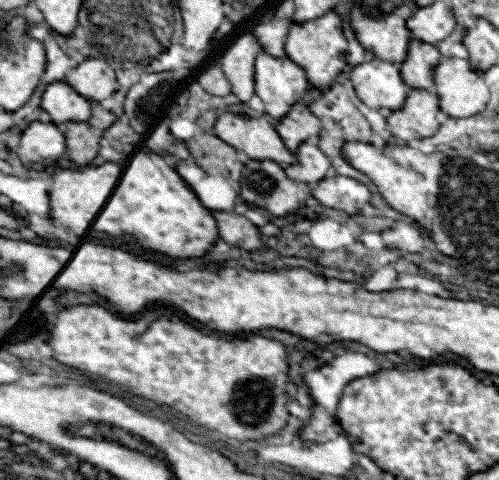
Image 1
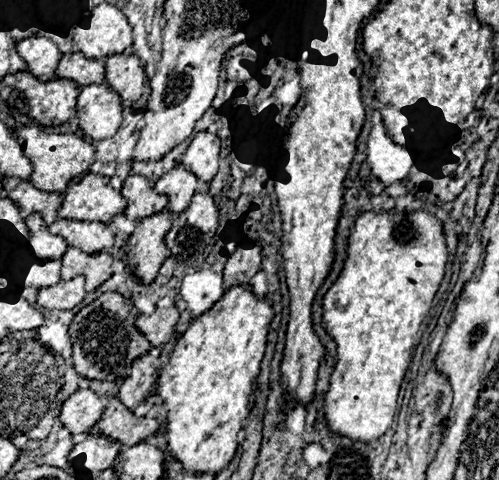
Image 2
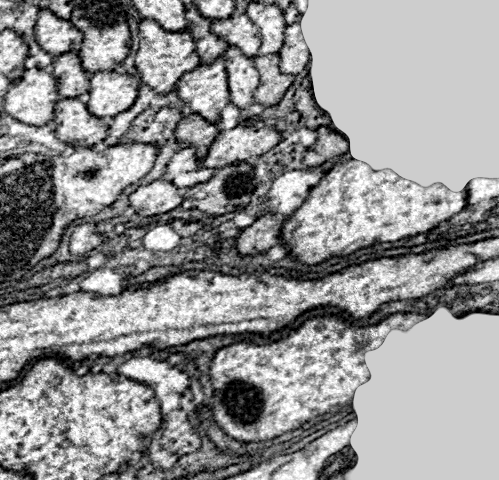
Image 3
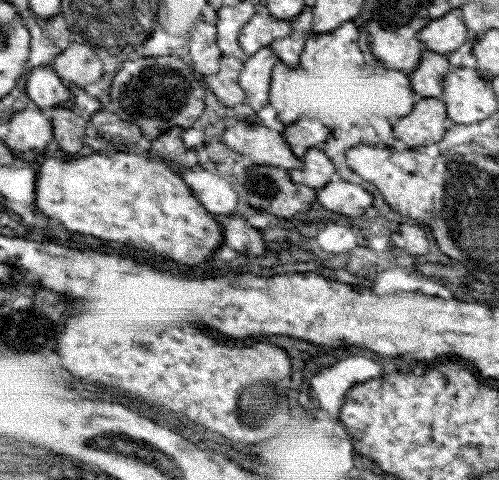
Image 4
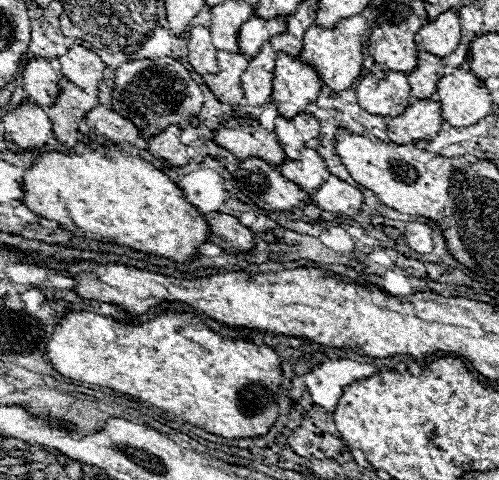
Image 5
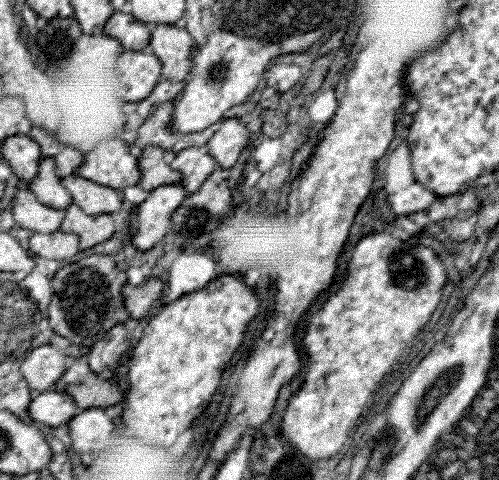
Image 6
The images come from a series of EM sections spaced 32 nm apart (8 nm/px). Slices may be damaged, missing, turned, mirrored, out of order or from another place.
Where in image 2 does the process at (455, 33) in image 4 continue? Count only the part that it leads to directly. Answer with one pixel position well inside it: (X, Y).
(42, 54)

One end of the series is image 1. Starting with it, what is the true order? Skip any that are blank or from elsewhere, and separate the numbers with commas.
1, 4, 3, 6, 5, 2

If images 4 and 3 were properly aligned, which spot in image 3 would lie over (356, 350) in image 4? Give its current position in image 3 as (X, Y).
(142, 350)

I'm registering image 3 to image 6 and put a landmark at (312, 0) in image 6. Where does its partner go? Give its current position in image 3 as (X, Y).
(1, 249)

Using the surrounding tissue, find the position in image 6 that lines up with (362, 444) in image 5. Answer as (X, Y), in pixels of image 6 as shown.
(473, 175)

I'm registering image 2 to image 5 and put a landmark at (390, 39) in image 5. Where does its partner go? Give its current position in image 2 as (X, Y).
(45, 105)

